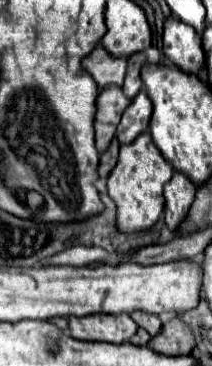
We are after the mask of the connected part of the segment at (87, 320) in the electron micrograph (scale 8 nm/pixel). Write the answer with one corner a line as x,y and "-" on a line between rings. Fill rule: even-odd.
95,313
89,317
67,317
69,319
69,335
81,341
109,341
109,343
125,343
135,331
137,323
129,313
107,315

